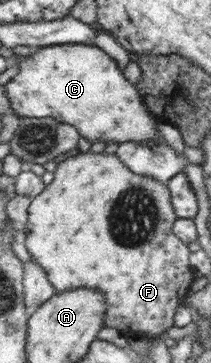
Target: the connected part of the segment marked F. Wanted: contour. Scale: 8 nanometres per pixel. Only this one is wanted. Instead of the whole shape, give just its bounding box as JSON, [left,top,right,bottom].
[22,152,192,337]

